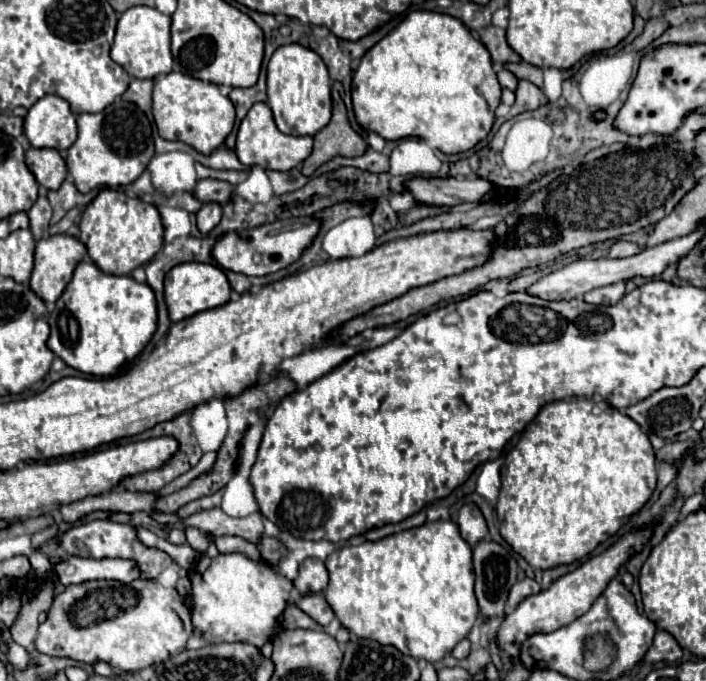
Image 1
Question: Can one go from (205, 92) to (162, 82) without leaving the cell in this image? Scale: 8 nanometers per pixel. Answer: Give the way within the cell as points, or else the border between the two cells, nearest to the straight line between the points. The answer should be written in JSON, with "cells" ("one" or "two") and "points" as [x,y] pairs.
{"cells":"one","points":[[194,82],[174,87]]}

